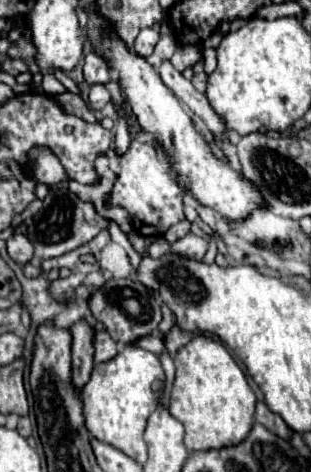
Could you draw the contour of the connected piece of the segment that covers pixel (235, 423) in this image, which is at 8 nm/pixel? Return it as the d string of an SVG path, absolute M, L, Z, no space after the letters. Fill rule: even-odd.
M195 336L173 360L177 374L171 390L169 414L185 426L187 450L221 450L223 446L239 446L255 422L257 398L233 356L221 342Z

